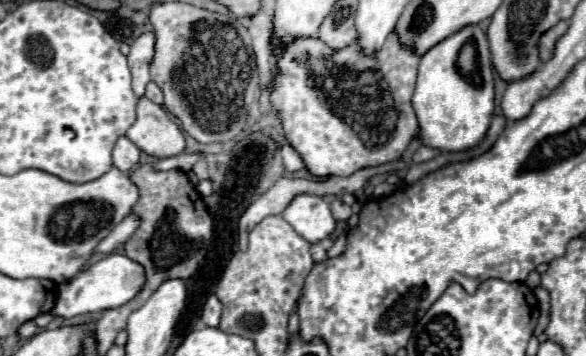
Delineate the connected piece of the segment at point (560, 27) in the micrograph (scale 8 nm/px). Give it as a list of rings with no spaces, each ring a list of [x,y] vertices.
[[[562,20],[540,38],[540,56],[542,56],[542,60],[548,60],[554,54],[554,42],[558,42],[558,38],[562,38],[562,34],[566,34],[566,26],[568,26],[568,22]]]

